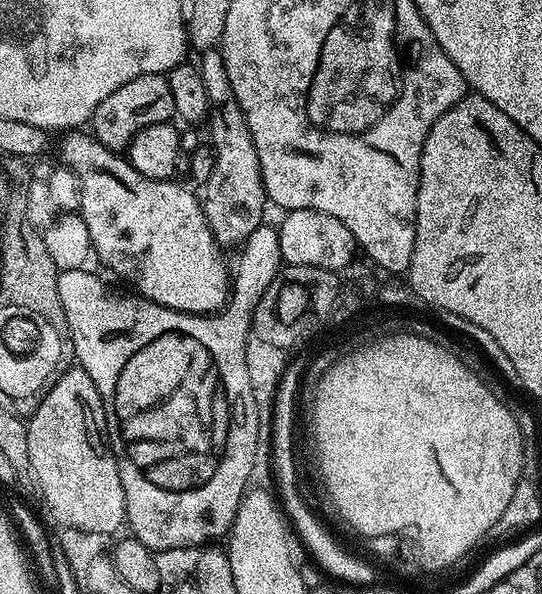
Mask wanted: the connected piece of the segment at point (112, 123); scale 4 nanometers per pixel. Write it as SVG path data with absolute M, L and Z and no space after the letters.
M147 74L119 86L115 94L110 94L103 98L103 102L99 102L91 121L91 132L103 146L125 150L135 138L135 134L139 134L139 130L147 126L170 123L174 116L175 98L171 98L168 79L161 74Z

